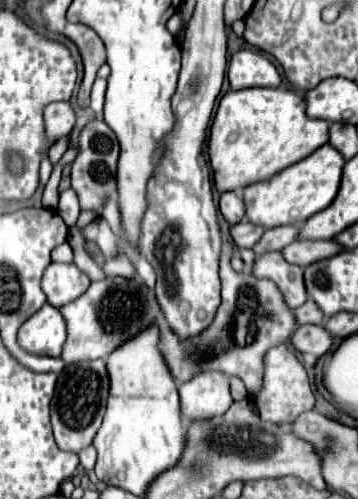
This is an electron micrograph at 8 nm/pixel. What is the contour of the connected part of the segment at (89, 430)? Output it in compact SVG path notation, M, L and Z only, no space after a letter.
M105 360L77 362L77 364L67 364L63 368L57 380L55 396L51 400L51 426L55 442L61 450L77 454L83 448L91 446L93 436L97 434L105 414L107 396L109 396L109 376L105 370Z

